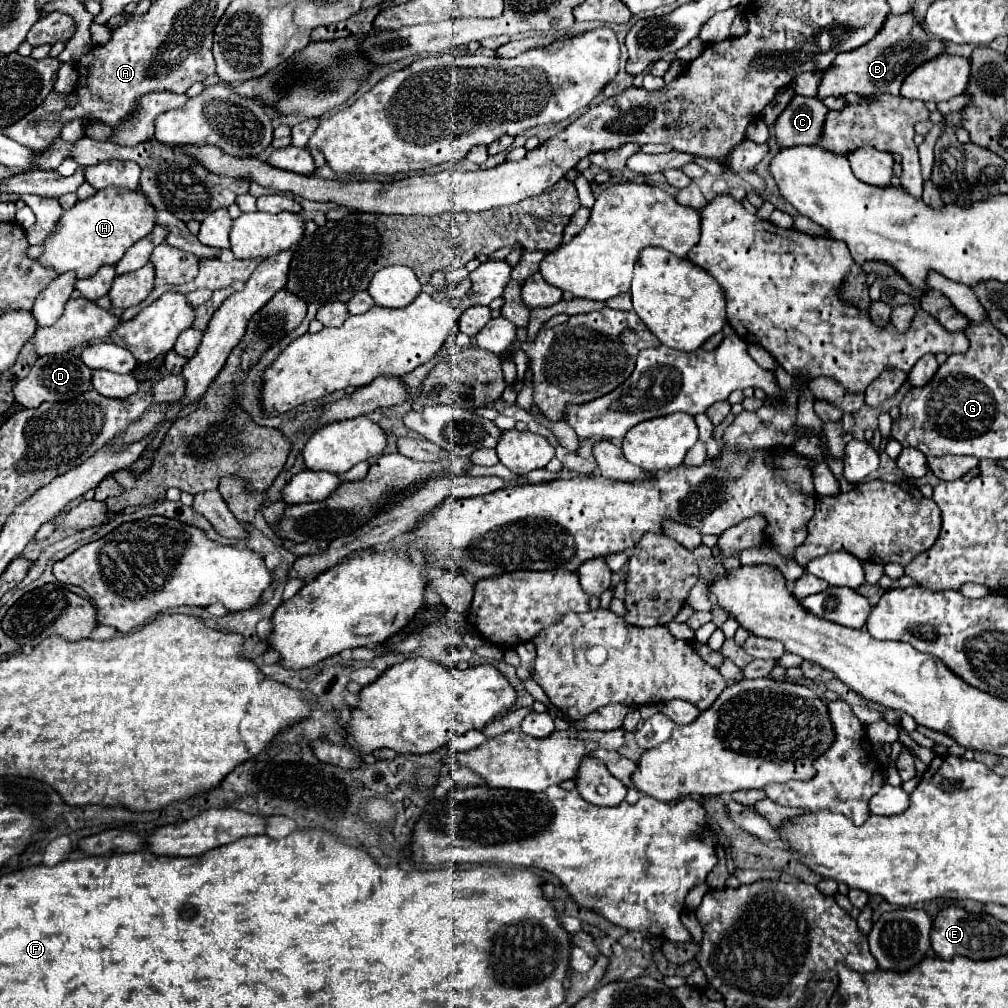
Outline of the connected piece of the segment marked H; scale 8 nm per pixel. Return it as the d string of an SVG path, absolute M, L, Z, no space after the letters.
M113 188L97 190L95 196L77 202L61 216L55 230L43 242L45 252L39 262L59 274L73 270L77 278L87 278L103 264L117 264L131 244L153 230L155 222L157 210L149 206L149 200L139 190L133 190L133 194L121 194L121 190Z

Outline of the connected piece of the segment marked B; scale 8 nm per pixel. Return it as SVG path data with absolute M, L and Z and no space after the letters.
M911 12L901 14L901 16L891 14L885 20L881 34L877 34L871 42L847 54L839 54L835 58L835 64L823 72L823 78L817 88L817 98L825 100L827 96L845 96L849 92L859 92L859 94L887 92L887 94L897 96L907 74L915 66L939 56L941 52L943 52L943 42L929 38Z

